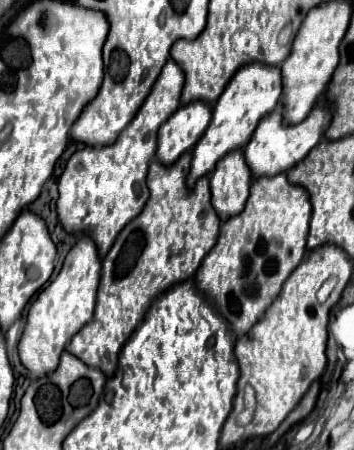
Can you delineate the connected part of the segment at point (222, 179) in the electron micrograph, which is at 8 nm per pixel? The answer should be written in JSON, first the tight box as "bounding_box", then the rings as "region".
{"bounding_box":[209,152,251,222],"region":[[[243,152],[227,154],[225,158],[219,160],[217,168],[211,172],[209,176],[211,204],[219,214],[221,222],[237,216],[243,210],[251,186],[249,176],[251,174],[245,166]]]}

